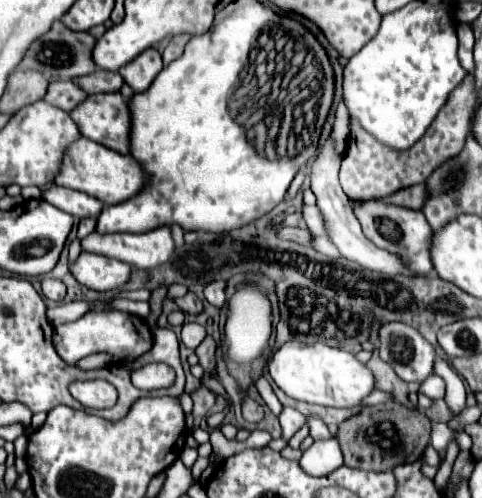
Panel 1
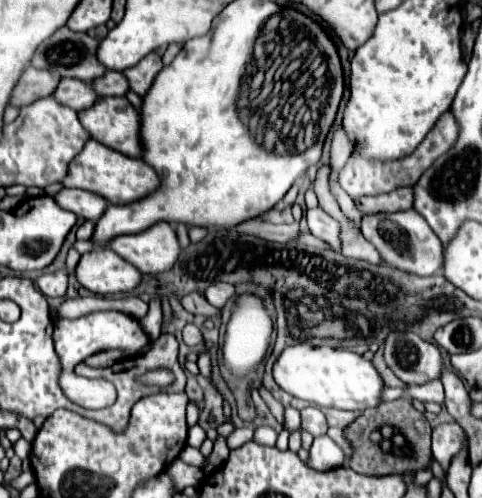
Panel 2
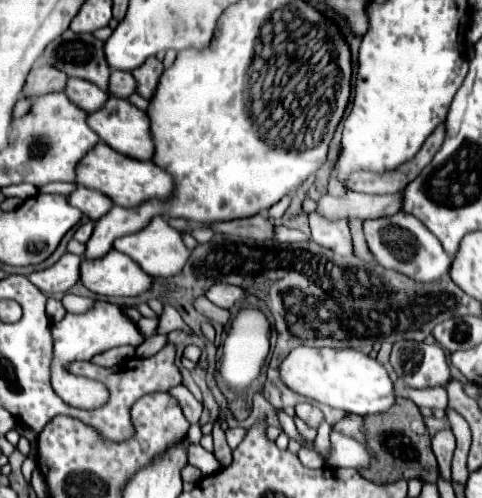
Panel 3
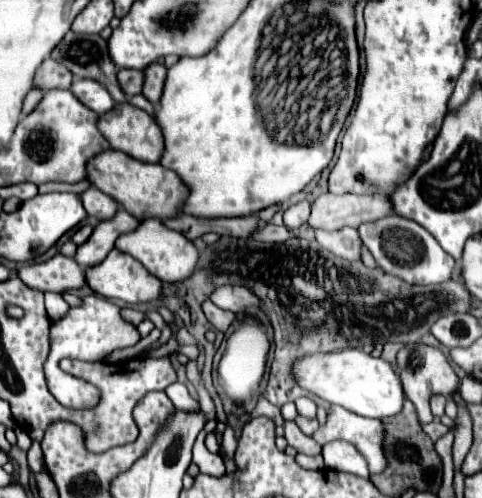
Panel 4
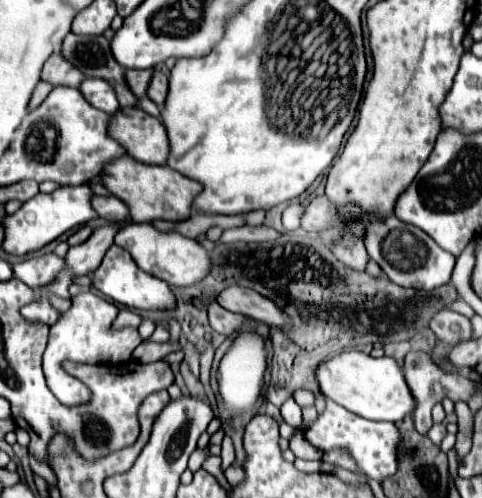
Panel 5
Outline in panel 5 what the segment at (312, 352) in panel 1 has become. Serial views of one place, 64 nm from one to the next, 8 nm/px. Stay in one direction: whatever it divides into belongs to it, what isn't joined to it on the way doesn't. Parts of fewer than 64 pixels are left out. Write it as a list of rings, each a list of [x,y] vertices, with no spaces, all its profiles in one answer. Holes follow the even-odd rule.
[[[358,350],[342,352],[340,356],[318,364],[318,368],[314,368],[314,378],[318,390],[326,398],[368,420],[396,422],[414,410],[414,398],[404,382],[402,370],[390,356],[372,358]]]

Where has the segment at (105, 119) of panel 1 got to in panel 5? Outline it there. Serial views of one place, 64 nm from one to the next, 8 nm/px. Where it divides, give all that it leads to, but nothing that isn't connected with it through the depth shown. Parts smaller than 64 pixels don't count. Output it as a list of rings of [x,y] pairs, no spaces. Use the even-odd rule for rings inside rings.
[[[120,108],[112,114],[112,132],[114,140],[126,148],[134,160],[144,164],[166,164],[168,158],[168,136],[166,128],[158,118],[152,118],[144,110]]]

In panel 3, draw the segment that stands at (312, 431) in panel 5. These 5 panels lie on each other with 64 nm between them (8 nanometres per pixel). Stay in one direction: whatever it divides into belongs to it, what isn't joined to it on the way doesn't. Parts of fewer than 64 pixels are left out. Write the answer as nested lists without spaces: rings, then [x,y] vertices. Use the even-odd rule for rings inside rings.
[[[350,416],[350,418],[344,418],[342,422],[338,422],[338,424],[334,426],[334,430],[340,430],[340,432],[344,432],[346,436],[352,436],[352,438],[356,438],[358,442],[366,444],[364,430],[362,430],[362,418],[360,418],[360,416]]]

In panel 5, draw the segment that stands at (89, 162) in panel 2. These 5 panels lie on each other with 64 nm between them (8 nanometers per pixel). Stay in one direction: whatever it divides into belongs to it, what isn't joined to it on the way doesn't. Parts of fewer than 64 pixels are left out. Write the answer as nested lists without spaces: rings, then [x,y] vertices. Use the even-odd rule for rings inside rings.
[[[128,154],[120,156],[120,160],[112,160],[112,164],[104,166],[102,184],[110,190],[112,196],[118,196],[124,204],[128,204],[130,218],[134,222],[152,222],[152,220],[186,220],[190,216],[190,204],[194,196],[202,190],[202,186],[194,180],[188,180],[180,172],[168,166],[150,166],[136,162]]]

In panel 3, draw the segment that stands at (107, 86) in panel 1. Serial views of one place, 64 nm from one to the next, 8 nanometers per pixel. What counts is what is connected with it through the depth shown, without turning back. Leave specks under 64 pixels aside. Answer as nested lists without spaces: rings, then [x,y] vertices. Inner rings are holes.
[[[112,70],[112,76],[108,80],[108,92],[116,98],[128,98],[130,94],[136,92],[136,80],[132,78],[130,72]]]

